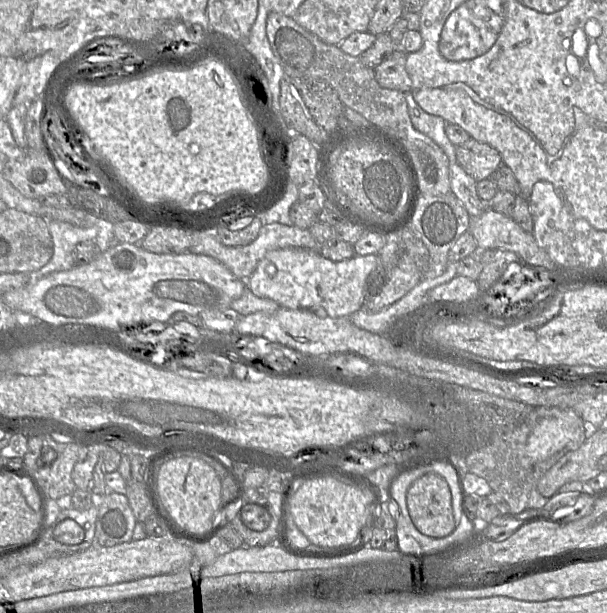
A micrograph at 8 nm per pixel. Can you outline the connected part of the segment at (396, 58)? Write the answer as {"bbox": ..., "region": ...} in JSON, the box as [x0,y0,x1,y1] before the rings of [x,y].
{"bbox":[374,49,412,92],"region":[[[396,49],[392,55],[374,68],[375,79],[382,88],[409,92],[412,81],[406,71],[407,53]]]}

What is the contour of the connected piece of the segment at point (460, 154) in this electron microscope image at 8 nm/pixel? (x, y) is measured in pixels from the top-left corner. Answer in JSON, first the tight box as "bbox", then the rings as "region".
{"bbox":[456,137,502,182],"region":[[[471,137],[456,147],[456,157],[457,163],[476,182],[491,178],[502,165],[502,156],[495,148]]]}

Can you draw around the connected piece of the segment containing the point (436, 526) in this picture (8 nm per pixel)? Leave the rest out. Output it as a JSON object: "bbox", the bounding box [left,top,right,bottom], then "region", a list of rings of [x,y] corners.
{"bbox":[406,474,455,538],"region":[[[425,474],[413,482],[406,505],[414,526],[425,536],[443,538],[455,529],[449,485],[436,474]]]}

